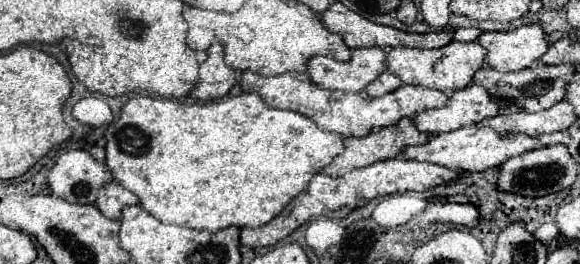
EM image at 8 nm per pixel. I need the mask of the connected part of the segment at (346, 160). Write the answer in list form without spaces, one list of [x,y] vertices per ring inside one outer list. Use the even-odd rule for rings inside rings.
[[[402,118],[396,126],[388,126],[388,128],[378,128],[378,130],[372,130],[368,136],[350,136],[344,140],[344,152],[334,158],[326,168],[324,172],[330,174],[330,176],[342,176],[346,174],[348,170],[354,170],[354,168],[362,168],[362,166],[368,166],[368,164],[374,164],[374,162],[380,162],[380,160],[388,160],[388,158],[394,158],[398,156],[406,146],[414,146],[414,144],[424,144],[428,140],[428,134],[426,132],[420,132],[414,124],[412,118]]]

